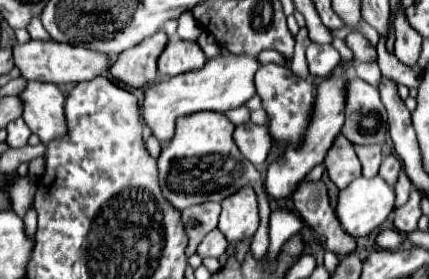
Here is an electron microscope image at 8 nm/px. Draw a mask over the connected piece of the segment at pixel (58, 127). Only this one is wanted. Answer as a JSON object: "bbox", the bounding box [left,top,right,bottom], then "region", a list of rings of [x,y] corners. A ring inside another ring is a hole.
{"bbox":[18,81,66,143],"region":[[[26,81],[26,87],[18,97],[24,105],[22,119],[42,143],[50,143],[66,133],[64,95],[58,85]]]}

